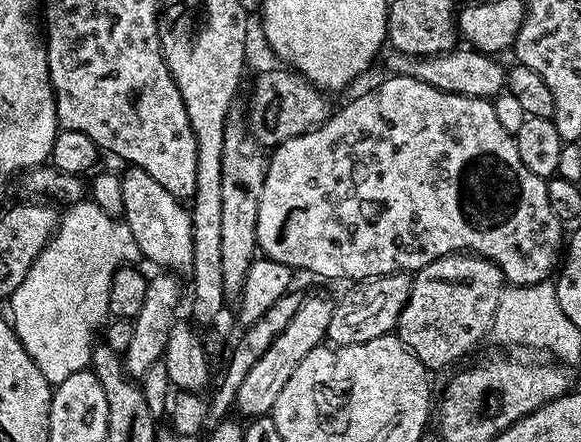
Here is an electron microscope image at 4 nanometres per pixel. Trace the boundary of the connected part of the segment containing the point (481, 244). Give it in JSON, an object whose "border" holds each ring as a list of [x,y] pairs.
{"border":[[[390,74],[388,78],[378,87],[373,87],[370,91],[355,96],[350,103],[343,104],[341,111],[334,110],[313,131],[291,137],[272,148],[265,168],[265,188],[259,201],[258,248],[277,263],[292,267],[298,272],[310,271],[321,279],[360,281],[374,279],[376,275],[390,275],[396,271],[415,273],[439,257],[465,252],[490,259],[505,274],[506,280],[512,286],[526,287],[546,282],[558,270],[559,260],[563,255],[563,221],[557,216],[555,209],[551,209],[546,180],[535,177],[535,173],[531,173],[531,169],[523,165],[514,132],[499,125],[499,117],[495,117],[492,102],[488,98],[445,92],[413,76]]]}

